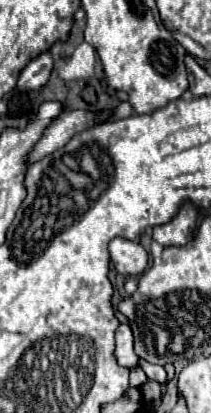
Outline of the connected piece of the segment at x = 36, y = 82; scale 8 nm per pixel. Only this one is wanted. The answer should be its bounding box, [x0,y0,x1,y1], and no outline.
[16,51,54,91]

